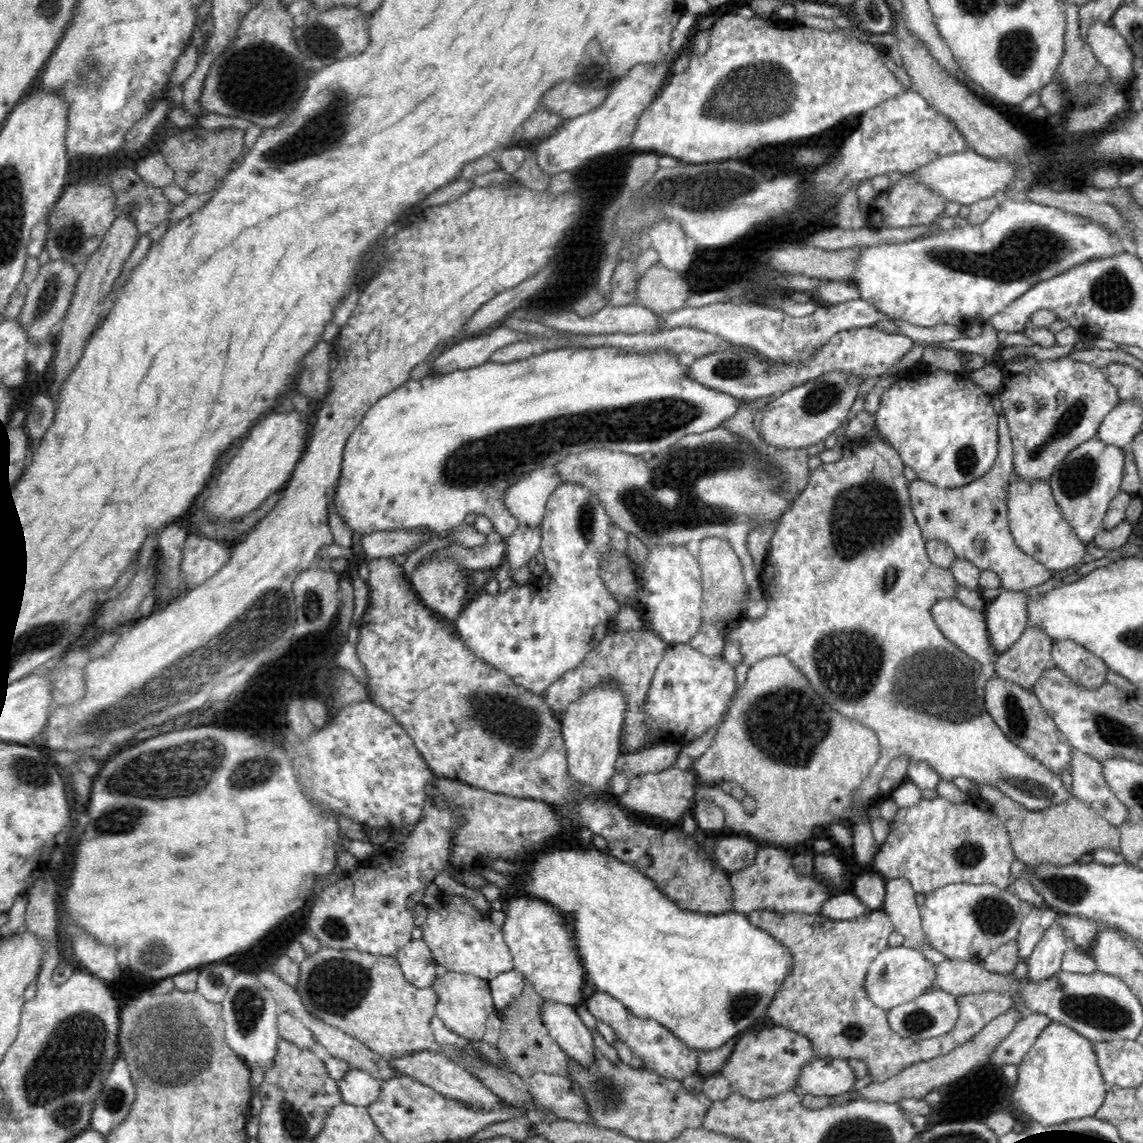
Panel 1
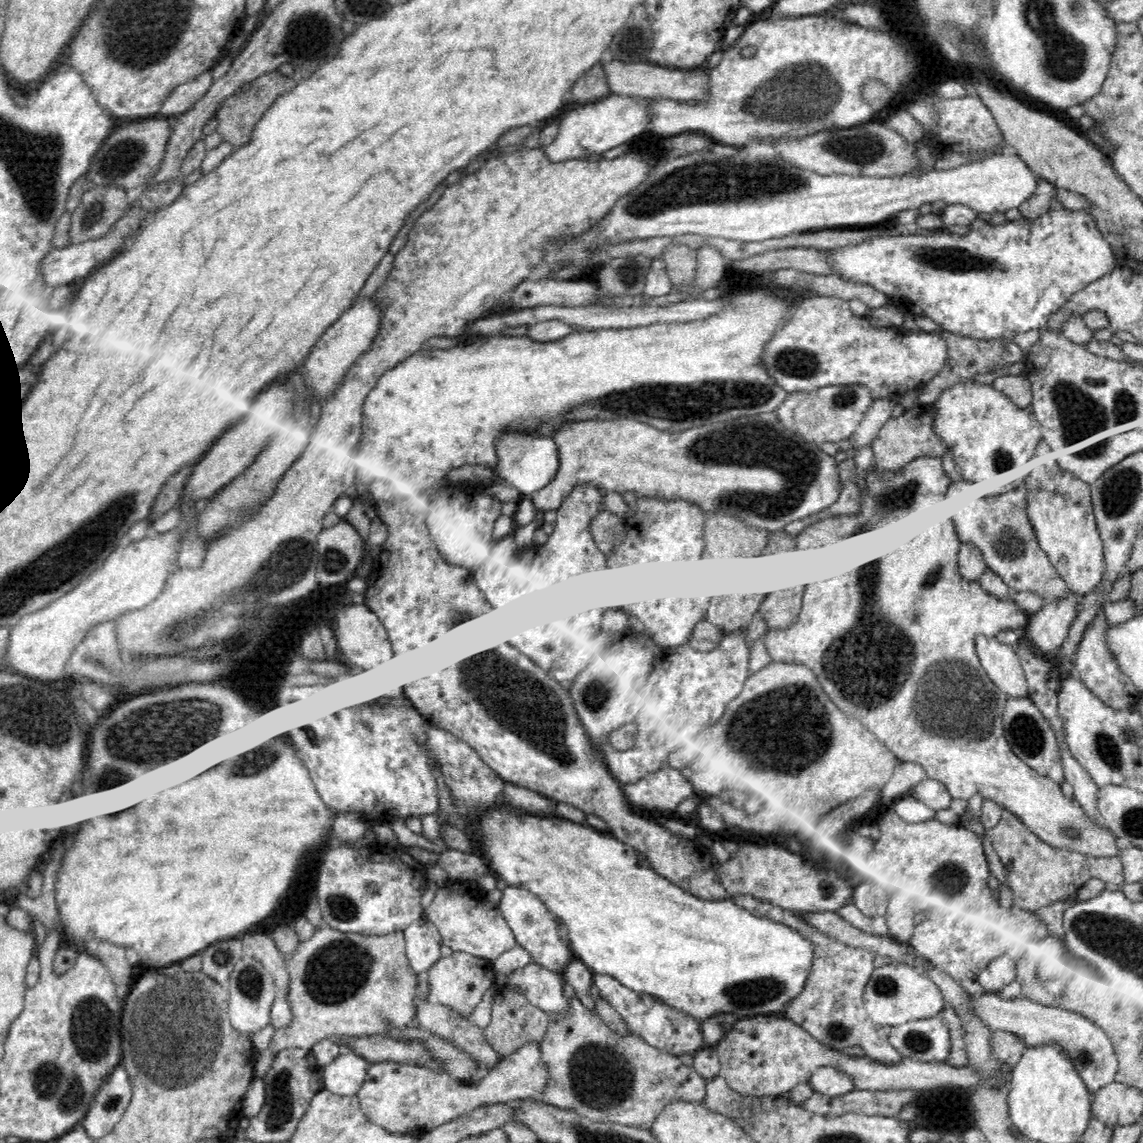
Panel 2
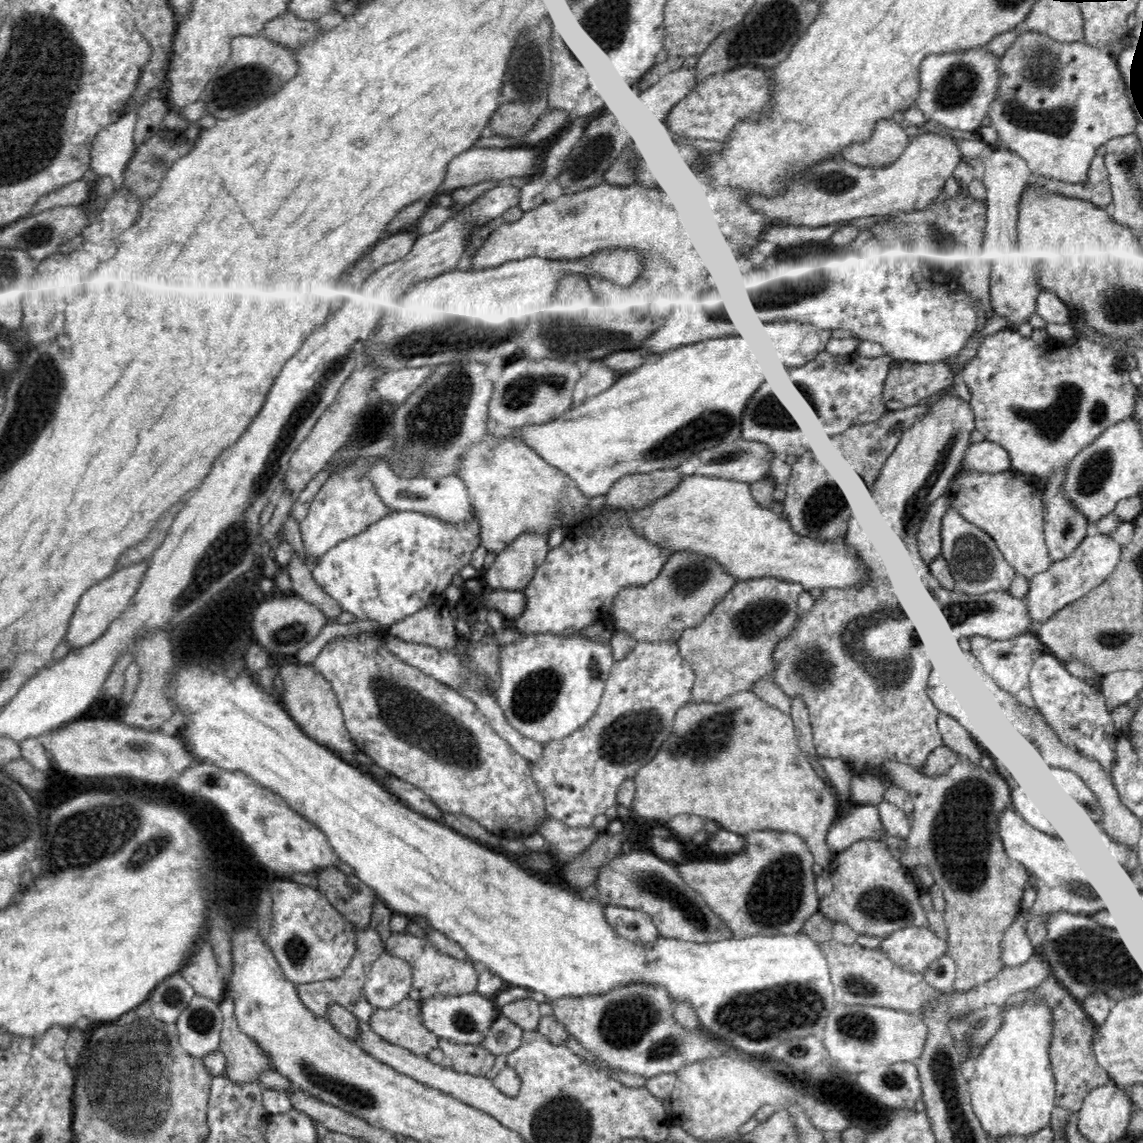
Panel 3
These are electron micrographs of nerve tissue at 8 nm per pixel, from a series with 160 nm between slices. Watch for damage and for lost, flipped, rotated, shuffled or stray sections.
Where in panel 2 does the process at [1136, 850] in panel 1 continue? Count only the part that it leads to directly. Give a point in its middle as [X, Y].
[1138, 862]

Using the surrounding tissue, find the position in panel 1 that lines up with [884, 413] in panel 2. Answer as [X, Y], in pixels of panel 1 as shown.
[849, 416]

